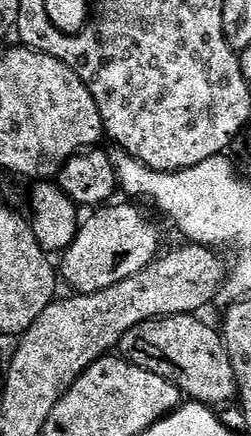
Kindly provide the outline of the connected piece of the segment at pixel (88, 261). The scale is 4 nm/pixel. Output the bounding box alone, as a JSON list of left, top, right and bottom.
[60,205,159,294]

